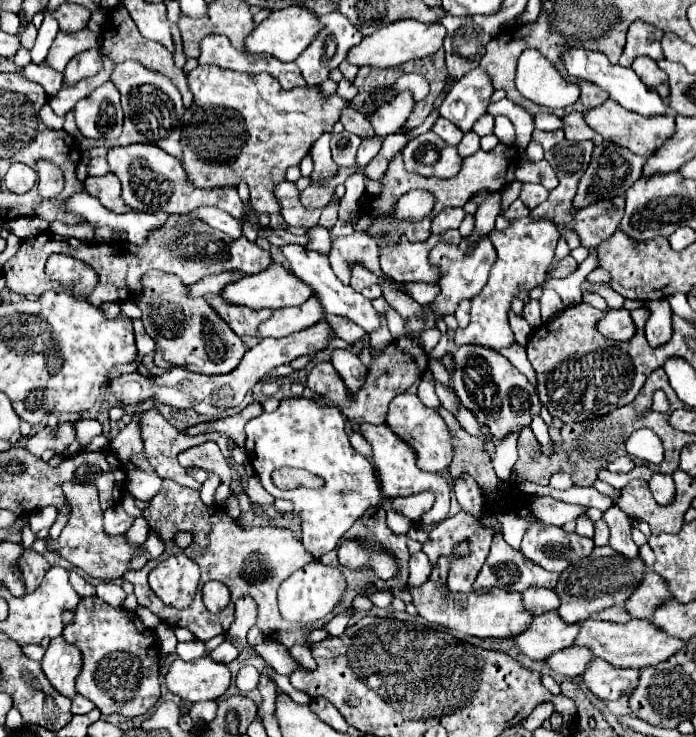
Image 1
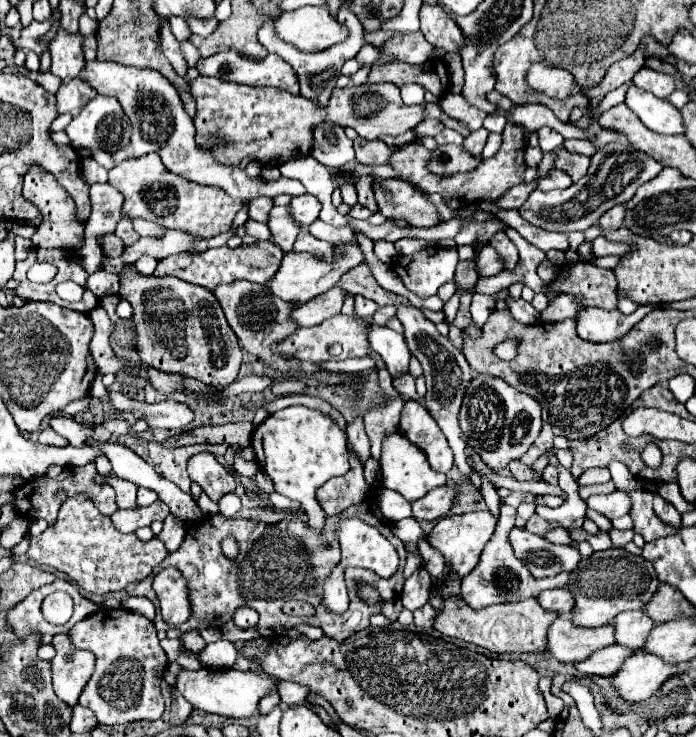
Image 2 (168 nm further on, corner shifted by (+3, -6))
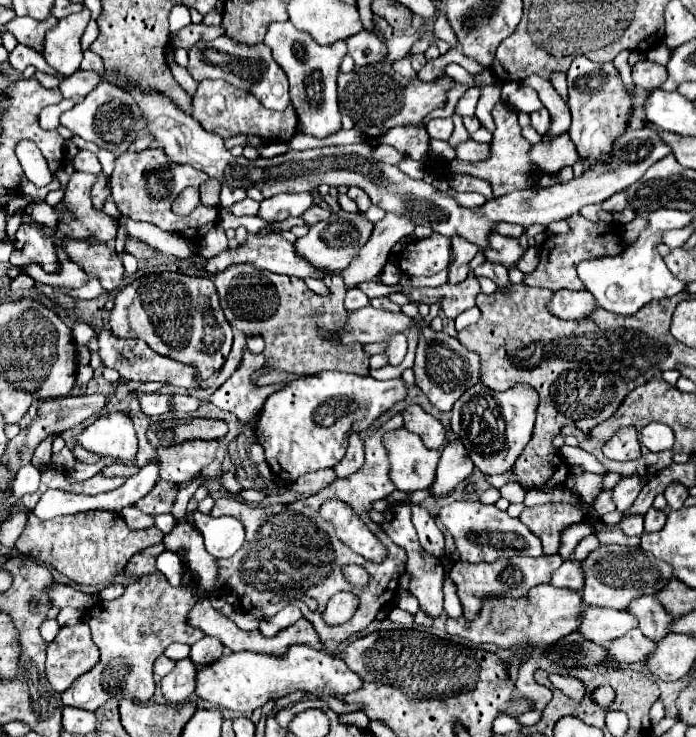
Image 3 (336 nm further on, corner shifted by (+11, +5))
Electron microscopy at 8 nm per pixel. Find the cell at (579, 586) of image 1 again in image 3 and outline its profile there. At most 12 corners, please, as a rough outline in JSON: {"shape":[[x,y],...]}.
{"shape":[[601,545],[585,561],[583,601],[627,609],[673,569],[641,547]]}

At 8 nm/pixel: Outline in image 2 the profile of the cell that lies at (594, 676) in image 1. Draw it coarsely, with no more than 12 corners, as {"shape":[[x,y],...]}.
{"shape":[[635,654],[609,680],[625,704],[655,694],[677,666]]}

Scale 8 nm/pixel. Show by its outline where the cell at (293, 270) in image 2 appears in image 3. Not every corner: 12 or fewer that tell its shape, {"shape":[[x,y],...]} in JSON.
{"shape":[[337,211],[297,239],[297,251],[343,271],[373,233],[365,213]]}

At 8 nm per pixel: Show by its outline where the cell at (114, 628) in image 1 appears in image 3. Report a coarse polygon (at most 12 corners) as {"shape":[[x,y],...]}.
{"shape":[[159,571],[99,601],[85,623],[101,661],[61,693],[95,711],[145,703],[155,659],[203,633],[185,621],[197,589]]}

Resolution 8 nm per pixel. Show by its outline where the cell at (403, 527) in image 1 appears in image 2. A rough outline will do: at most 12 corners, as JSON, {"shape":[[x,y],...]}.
{"shape":[[385,486],[375,490],[375,502],[389,522],[411,516],[411,504]]}

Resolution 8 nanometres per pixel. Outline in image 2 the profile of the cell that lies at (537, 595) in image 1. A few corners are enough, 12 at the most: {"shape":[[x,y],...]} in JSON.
{"shape":[[565,588],[545,590],[537,596],[547,612],[569,616],[573,596]]}

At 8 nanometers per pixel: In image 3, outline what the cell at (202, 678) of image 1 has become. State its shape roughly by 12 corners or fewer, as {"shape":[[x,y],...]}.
{"shape":[[289,645],[231,653],[197,697],[253,713],[295,691],[341,697],[363,679],[341,657]]}

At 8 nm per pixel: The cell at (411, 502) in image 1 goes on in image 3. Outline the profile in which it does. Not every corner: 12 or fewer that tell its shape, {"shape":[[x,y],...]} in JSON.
{"shape":[[461,441],[445,443],[431,493],[465,481],[473,463]]}

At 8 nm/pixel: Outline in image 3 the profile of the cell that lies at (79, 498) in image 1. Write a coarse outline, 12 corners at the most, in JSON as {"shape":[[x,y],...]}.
{"shape":[[119,513],[37,519],[17,549],[101,589],[135,553],[163,543]]}

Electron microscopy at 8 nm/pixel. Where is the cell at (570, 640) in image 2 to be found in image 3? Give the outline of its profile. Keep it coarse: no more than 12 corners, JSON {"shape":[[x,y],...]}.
{"shape":[[587,607],[579,631],[607,645],[635,629],[637,617]]}

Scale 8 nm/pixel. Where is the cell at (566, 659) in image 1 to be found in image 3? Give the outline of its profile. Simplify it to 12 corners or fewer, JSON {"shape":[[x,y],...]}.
{"shape":[[639,629],[613,641],[615,663],[643,663],[655,649]]}

